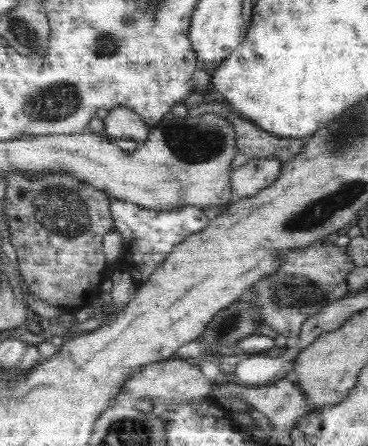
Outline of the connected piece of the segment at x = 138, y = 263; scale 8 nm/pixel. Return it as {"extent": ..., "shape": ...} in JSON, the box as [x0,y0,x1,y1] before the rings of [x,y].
{"extent":[111,200,210,283],"shape":[[[113,200],[111,216],[123,242],[119,265],[127,270],[137,283],[143,283],[166,256],[192,234],[201,232],[210,222],[203,209],[196,206],[182,206],[178,210],[156,211],[135,203]]]}

